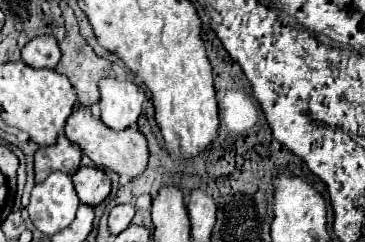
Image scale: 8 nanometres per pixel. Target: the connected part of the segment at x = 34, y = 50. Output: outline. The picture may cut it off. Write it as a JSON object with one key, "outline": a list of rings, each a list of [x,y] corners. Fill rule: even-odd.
{"outline":[[[52,35],[36,37],[22,49],[22,61],[26,61],[34,69],[56,69],[60,59],[62,53],[58,41]]]}

